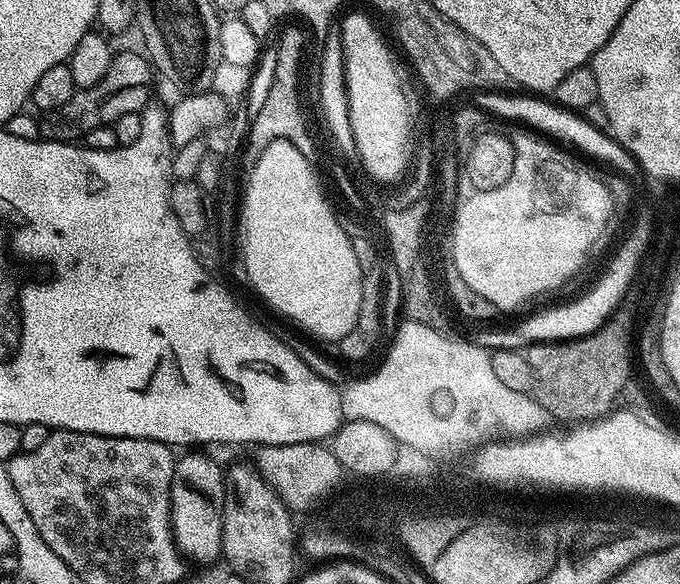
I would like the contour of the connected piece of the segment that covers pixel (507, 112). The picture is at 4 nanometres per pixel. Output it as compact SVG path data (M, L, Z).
M480 90L473 95L472 102L477 108L481 108L485 113L489 115L496 114L502 118L508 118L510 120L516 119L528 124L533 124L535 131L540 134L547 134L549 137L555 138L557 141L563 142L565 145L573 144L576 148L581 148L588 156L593 156L596 160L605 160L608 164L613 164L613 169L620 170L624 163L629 163L630 157L607 131L601 130L597 125L591 124L584 120L584 118L577 114L575 111L569 109L563 109L558 104L549 101L546 102L544 98L538 96L529 96L526 94L520 94L524 96L506 96L504 92L498 92L502 94L496 94L494 90Z

